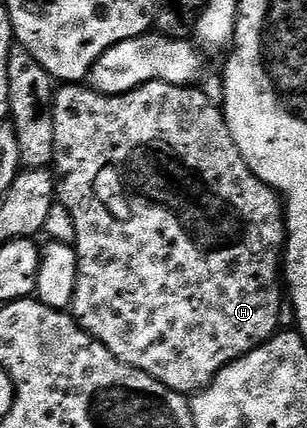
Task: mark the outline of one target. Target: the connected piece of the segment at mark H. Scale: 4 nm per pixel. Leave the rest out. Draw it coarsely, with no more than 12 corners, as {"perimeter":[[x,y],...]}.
{"perimeter":[[191,85],[53,93],[70,312],[194,395],[287,222]]}

